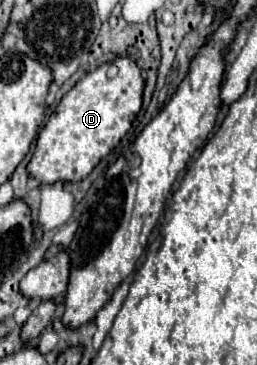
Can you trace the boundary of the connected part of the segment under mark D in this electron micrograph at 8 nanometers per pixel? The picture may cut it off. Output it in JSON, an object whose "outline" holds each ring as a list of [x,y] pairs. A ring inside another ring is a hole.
{"outline":[[[128,56],[116,58],[114,64],[118,66],[118,74],[114,78],[106,76],[108,64],[102,64],[88,72],[68,94],[64,94],[58,108],[38,134],[36,150],[28,164],[32,178],[38,178],[42,184],[52,184],[58,180],[78,182],[86,178],[132,128],[132,120],[142,108],[142,70],[136,60]]]}

